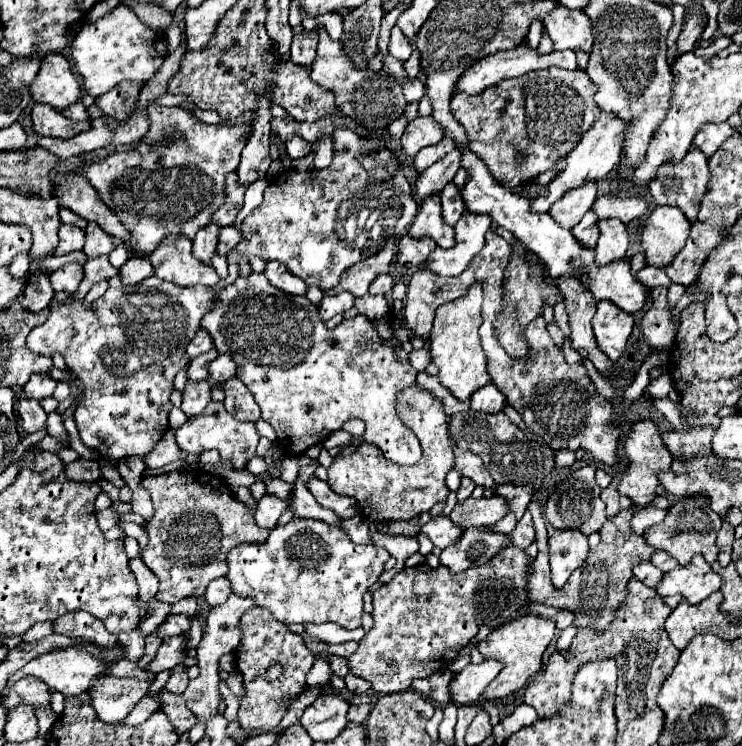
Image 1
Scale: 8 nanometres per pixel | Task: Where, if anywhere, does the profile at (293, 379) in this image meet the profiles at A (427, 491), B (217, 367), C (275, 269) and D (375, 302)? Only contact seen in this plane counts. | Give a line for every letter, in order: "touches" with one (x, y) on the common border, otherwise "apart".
A: touches (407, 428)
B: touches (233, 361)
C: touches (279, 288)
D: touches (367, 318)

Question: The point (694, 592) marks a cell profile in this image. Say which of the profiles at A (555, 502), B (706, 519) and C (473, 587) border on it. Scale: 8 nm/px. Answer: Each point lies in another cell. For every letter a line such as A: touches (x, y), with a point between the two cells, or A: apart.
A: apart
B: touches (693, 558)
C: apart

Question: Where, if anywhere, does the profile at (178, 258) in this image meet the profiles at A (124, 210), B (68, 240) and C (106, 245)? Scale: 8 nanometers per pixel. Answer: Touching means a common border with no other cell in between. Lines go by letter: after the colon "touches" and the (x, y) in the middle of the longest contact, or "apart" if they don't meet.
A: touches (165, 238)
B: apart
C: apart

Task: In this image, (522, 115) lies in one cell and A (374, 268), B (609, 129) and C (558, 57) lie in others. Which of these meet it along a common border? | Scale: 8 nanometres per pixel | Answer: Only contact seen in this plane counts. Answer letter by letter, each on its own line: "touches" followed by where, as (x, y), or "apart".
A: apart
B: touches (582, 136)
C: touches (516, 77)

